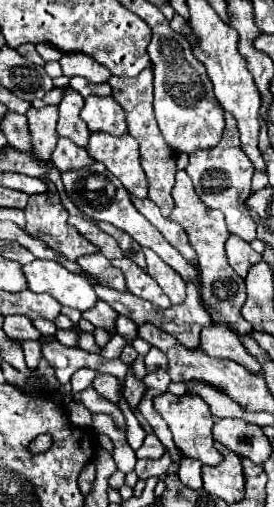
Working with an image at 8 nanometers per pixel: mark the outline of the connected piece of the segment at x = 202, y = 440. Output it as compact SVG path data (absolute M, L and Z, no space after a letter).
M162 393L162 395L154 397L154 407L162 415L162 419L168 423L168 427L174 435L174 443L182 451L184 457L198 459L204 465L212 465L212 467L222 463L224 457L222 457L222 453L218 453L218 449L214 447L214 439L212 439L214 417L212 417L206 401L202 401L202 397L198 397L198 395L176 397L176 395L170 395L170 393Z

